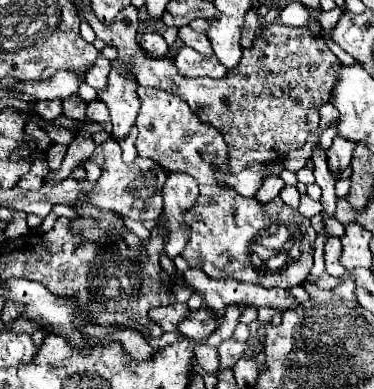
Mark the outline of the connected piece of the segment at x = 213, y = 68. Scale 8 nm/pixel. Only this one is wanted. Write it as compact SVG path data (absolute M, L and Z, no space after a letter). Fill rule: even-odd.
M188 46L180 48L180 52L174 58L174 64L182 76L190 76L190 78L202 78L202 76L222 78L226 74L226 68L216 60L216 56L210 58L202 56L200 52Z

